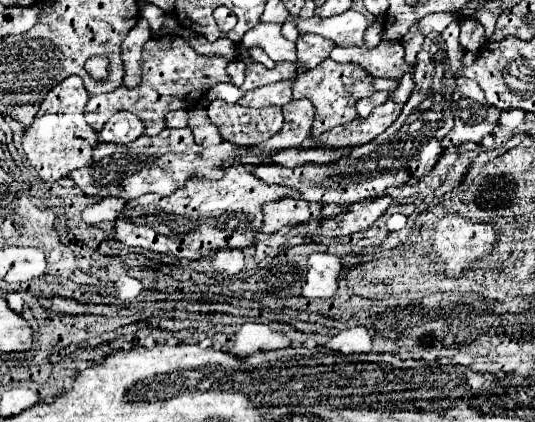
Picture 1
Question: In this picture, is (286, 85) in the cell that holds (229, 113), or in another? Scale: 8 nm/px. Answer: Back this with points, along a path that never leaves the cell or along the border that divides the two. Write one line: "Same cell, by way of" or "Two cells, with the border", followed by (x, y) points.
Two cells, with the border (239, 103), (255, 109), (270, 106), (281, 107)

